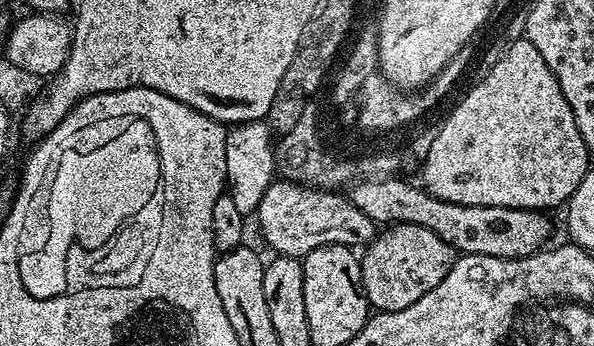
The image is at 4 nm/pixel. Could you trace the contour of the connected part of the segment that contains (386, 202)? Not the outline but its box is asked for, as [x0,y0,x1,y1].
[350,176,552,258]

